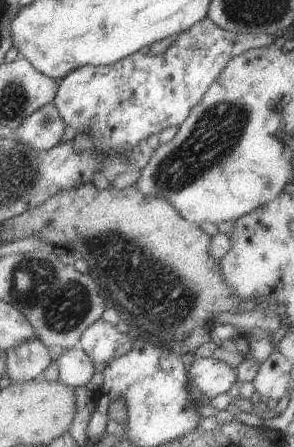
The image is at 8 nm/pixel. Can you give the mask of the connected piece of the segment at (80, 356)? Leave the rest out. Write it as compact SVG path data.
M82 346L65 349L57 362L60 366L60 379L70 386L86 386L96 371L96 360Z

